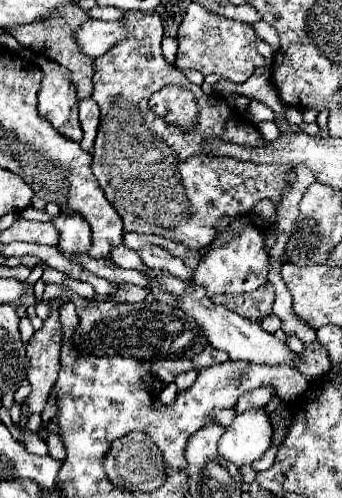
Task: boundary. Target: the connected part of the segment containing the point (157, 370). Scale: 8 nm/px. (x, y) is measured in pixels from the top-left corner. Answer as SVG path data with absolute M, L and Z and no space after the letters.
M162 358L161 362L160 360L152 360L146 361L146 364L148 364L150 372L167 385L186 370L194 370L194 363L190 358Z

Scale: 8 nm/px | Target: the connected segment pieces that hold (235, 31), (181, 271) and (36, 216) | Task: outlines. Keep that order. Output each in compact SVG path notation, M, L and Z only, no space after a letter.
M190 4L186 16L178 28L178 60L180 68L198 70L206 74L218 74L230 82L246 82L258 66L266 66L266 60L256 52L256 32L250 24L230 20L198 4Z
M154 244L144 246L144 248L138 250L138 256L140 256L140 260L142 260L148 268L168 270L168 272L172 272L174 276L178 276L180 280L190 280L190 278L192 278L192 272L194 272L194 270L188 268L188 266L184 266L182 260L174 258L168 250L164 250L164 248L160 248L160 246L154 246Z
M29 206L28 208L25 208L20 212L20 217L27 219L27 220L47 220L52 221L53 217L49 215L45 210L37 210L33 208L32 206Z

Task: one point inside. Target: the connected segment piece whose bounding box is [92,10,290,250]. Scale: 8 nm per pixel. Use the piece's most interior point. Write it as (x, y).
(152, 173)

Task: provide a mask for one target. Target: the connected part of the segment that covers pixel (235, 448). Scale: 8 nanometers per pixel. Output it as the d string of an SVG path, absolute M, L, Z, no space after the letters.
M266 406L236 414L218 442L218 452L238 468L258 460L272 444L272 424Z

